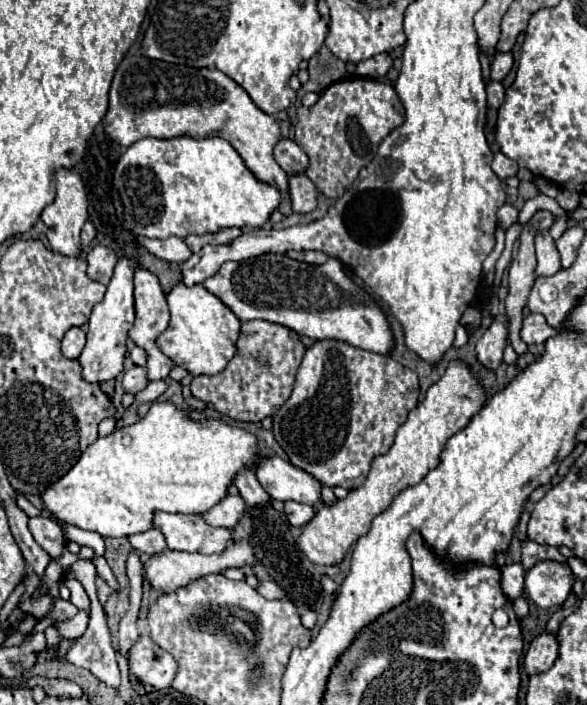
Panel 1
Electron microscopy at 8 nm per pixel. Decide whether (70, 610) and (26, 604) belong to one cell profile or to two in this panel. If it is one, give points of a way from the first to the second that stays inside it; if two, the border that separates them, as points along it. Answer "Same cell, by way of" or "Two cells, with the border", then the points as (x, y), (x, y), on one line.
Two cells, with the border (38, 619), (45, 618), (52, 611), (56, 602)

